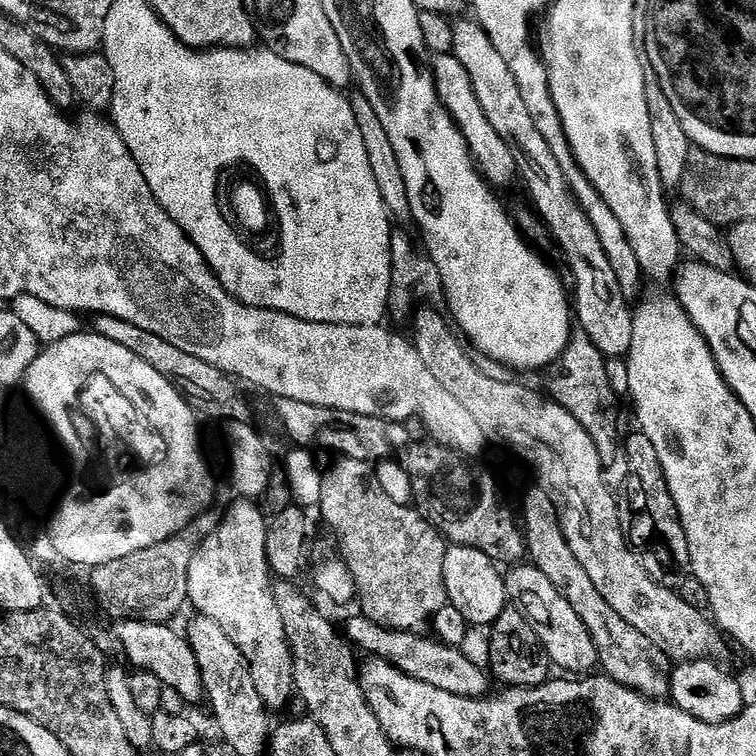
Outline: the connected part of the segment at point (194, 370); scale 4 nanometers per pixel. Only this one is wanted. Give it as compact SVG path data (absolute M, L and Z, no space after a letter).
M97 315L95 320L96 335L110 338L110 342L118 342L118 346L126 346L130 354L142 358L142 362L150 362L150 366L154 366L158 374L166 377L183 394L193 412L201 417L209 416L212 420L224 420L223 422L246 424L253 419L252 404L240 393L241 385L222 370L210 366L210 362L202 362L202 358L194 358L194 354L186 354L186 350L178 350L178 346L170 346L166 338L158 334L150 334L150 330L142 330L139 326L134 326L134 322L122 322L122 318L102 315Z

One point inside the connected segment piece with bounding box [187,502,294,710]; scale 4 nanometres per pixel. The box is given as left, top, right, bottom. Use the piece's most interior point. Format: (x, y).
(229, 582)

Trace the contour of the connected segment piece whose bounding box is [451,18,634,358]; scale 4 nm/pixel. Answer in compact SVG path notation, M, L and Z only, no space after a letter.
M472 18L458 20L460 19L452 25L454 44L451 55L456 56L458 62L462 62L466 74L470 74L470 86L474 86L474 94L478 94L478 103L486 113L490 126L494 126L494 130L498 130L502 139L518 153L516 167L519 179L524 179L524 188L528 191L537 214L544 219L549 234L564 251L564 260L576 283L574 316L578 321L579 331L588 335L590 342L594 342L594 346L598 346L598 350L606 358L627 357L634 338L633 309L622 286L618 286L618 278L614 278L614 266L610 266L606 250L602 250L598 232L594 230L587 212L576 201L576 195L568 185L568 179L554 150L550 150L538 126L534 126L530 106L526 106L522 90L518 82L514 82L514 74L510 74L510 66L506 66L502 54L494 50L494 42L490 42L483 26Z

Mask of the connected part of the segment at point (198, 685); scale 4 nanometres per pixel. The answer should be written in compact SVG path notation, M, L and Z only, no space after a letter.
M121 620L115 625L116 636L128 655L127 663L133 669L154 674L166 687L178 690L188 706L194 706L204 696L204 683L200 681L198 662L187 639L168 624L151 624L145 620Z

